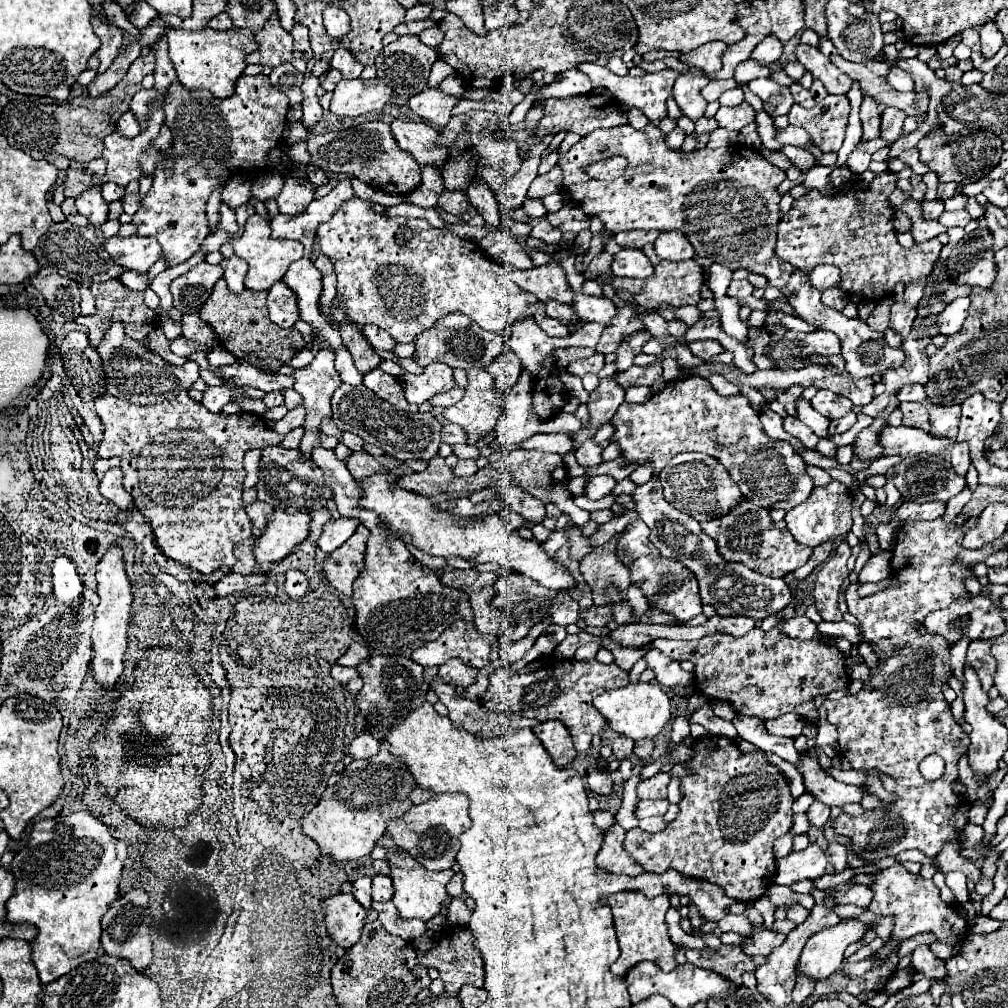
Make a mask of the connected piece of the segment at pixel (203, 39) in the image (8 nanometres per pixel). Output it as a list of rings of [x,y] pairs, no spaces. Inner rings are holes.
[[[210,28],[198,32],[184,32],[184,30],[168,30],[168,54],[176,68],[178,82],[188,90],[210,90],[216,98],[228,98],[234,94],[234,84],[242,76],[246,68],[246,54],[258,48],[254,34],[250,30],[232,28],[226,32],[216,32]]]

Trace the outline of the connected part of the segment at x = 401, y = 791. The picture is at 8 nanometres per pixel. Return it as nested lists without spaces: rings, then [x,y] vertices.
[[[380,742],[380,752],[372,758],[352,760],[342,772],[328,778],[328,786],[314,810],[302,820],[302,830],[308,834],[324,854],[334,860],[356,860],[370,854],[376,842],[384,836],[386,824],[392,818],[400,818],[412,808],[410,792],[416,788],[416,780],[402,758],[396,758],[388,750],[388,742]]]

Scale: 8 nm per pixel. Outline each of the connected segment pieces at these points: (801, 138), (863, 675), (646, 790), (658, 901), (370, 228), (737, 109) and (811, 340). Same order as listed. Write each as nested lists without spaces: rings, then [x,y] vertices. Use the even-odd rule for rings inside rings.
[[[788,126],[784,130],[776,130],[776,140],[780,144],[792,144],[792,146],[804,148],[810,142],[810,136],[800,126]]]
[[[852,662],[848,665],[848,672],[850,672],[850,679],[858,679],[865,683],[870,678],[871,670],[865,663],[856,664]]]
[[[658,772],[656,776],[642,780],[636,788],[638,800],[656,800],[656,798],[666,798],[666,786],[668,786],[670,774]]]
[[[616,892],[616,894],[608,894],[606,898],[602,898],[602,902],[612,908],[616,936],[620,944],[620,958],[610,968],[614,976],[624,978],[632,966],[644,960],[656,962],[666,972],[678,966],[674,960],[676,946],[672,946],[672,940],[668,938],[668,928],[664,922],[664,914],[670,908],[670,894],[660,894],[648,900],[642,892]]]
[[[352,196],[348,202],[342,202],[332,220],[320,224],[316,232],[320,250],[332,260],[338,276],[336,298],[344,300],[344,310],[356,324],[376,324],[396,342],[404,344],[412,342],[426,328],[432,328],[444,314],[464,314],[490,332],[500,332],[520,318],[534,318],[540,300],[512,282],[510,266],[486,258],[472,240],[462,240],[448,230],[436,230],[428,226],[424,218],[390,218],[376,214],[372,208],[374,202]]]
[[[742,102],[740,106],[734,106],[734,108],[720,106],[716,112],[716,122],[720,128],[740,132],[746,124],[750,124],[750,104]]]
[[[786,330],[784,338],[772,346],[772,342],[766,346],[764,356],[768,358],[788,358],[788,356],[810,356],[810,354],[820,354],[820,356],[830,356],[830,354],[840,354],[840,340],[832,332],[824,330],[814,330],[814,332],[794,332]]]

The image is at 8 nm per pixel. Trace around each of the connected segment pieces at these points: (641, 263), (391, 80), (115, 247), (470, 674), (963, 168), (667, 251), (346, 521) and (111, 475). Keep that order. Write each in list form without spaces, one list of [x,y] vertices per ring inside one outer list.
[[[622,248],[612,260],[612,274],[614,276],[628,276],[628,278],[646,278],[654,272],[650,260],[642,250]]]
[[[400,36],[382,48],[374,66],[378,68],[378,76],[396,94],[410,98],[426,88],[434,60],[434,48],[422,44],[418,36]]]
[[[108,238],[104,244],[106,252],[114,258],[116,264],[128,270],[136,270],[138,274],[146,274],[148,268],[160,258],[162,250],[154,238]]]
[[[452,658],[452,660],[444,662],[438,670],[440,670],[440,672],[438,672],[440,678],[444,678],[448,684],[462,686],[462,688],[472,686],[472,684],[476,682],[476,678],[478,678],[478,670],[466,666],[466,664],[460,662],[458,658]]]
[[[964,130],[964,134],[940,134],[930,132],[918,142],[920,158],[928,164],[932,172],[938,174],[940,182],[976,182],[986,176],[1002,156],[1002,140],[986,130]]]
[[[662,232],[658,236],[658,240],[654,242],[654,246],[656,246],[656,254],[662,260],[682,262],[682,260],[696,256],[688,238],[684,238],[684,234],[680,234],[680,232]]]
[[[340,518],[340,520],[330,520],[324,530],[322,530],[322,538],[318,540],[318,548],[326,554],[330,554],[332,550],[336,550],[338,546],[342,546],[356,530],[360,522],[354,518]]]
[[[110,468],[104,474],[104,478],[100,482],[100,494],[106,496],[110,502],[114,502],[120,508],[128,508],[132,504],[132,496],[122,486],[122,470],[120,468]]]

